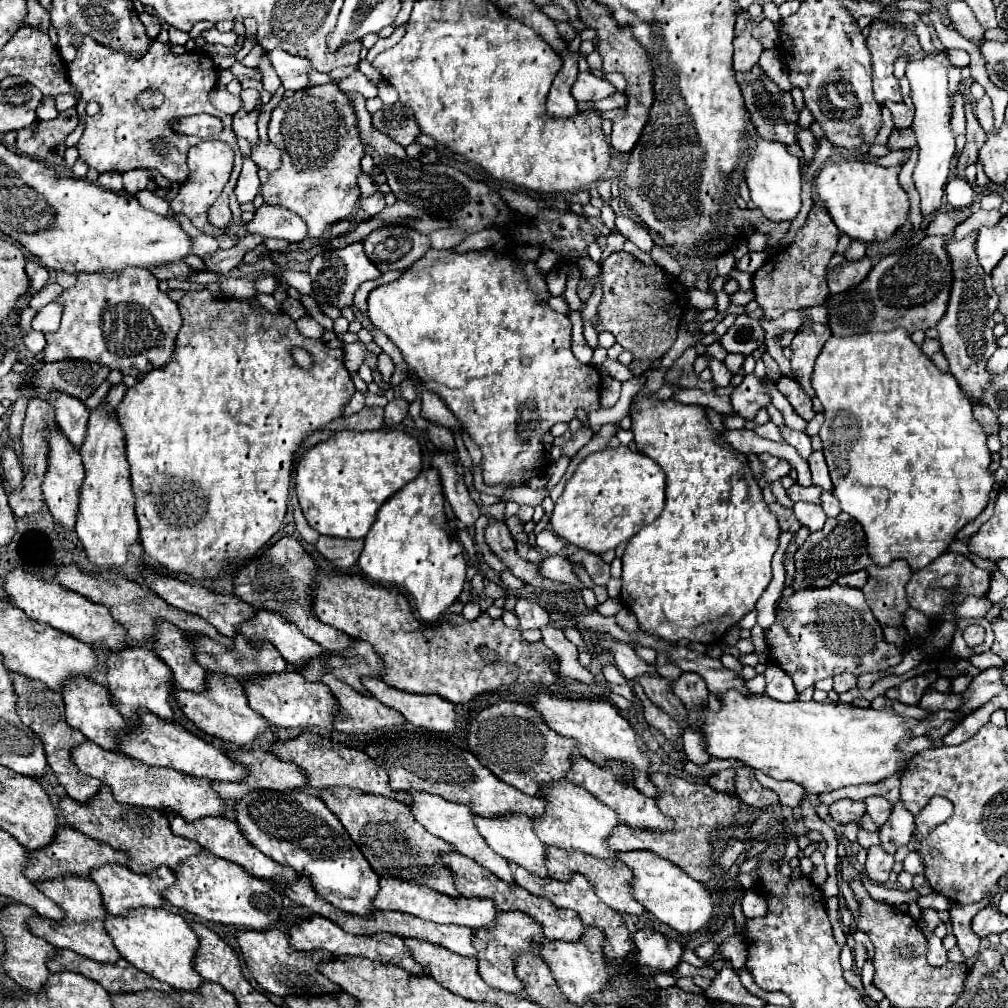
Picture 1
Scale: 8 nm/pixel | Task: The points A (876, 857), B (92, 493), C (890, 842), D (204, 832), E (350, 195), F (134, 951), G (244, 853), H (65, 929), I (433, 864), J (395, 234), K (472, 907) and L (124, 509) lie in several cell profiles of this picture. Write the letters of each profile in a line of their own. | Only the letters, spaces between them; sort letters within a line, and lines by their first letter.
A
B L
C
D G
E
F
H
I
J
K

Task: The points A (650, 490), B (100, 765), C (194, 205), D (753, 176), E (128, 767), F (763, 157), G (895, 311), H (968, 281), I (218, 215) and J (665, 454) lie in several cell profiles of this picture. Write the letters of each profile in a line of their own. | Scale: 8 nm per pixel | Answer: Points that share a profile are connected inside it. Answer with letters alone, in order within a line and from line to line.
A
B E
C
D F
G
H
I
J

